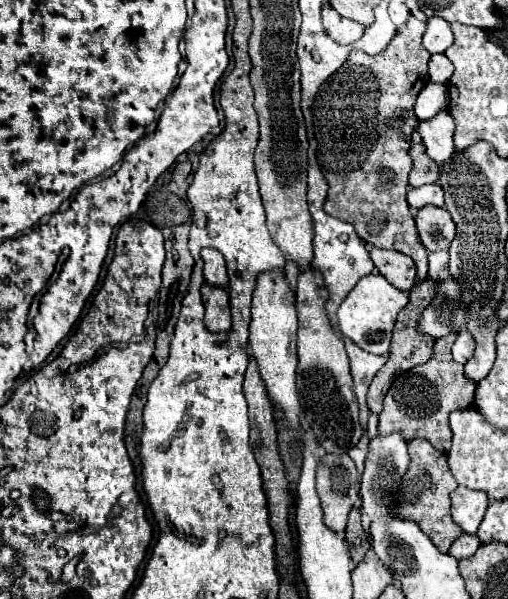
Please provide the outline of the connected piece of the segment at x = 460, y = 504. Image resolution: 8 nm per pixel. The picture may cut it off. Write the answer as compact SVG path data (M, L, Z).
M458 487L452 495L452 519L458 523L464 533L476 533L480 521L484 519L488 497L484 491L472 491L466 487Z

